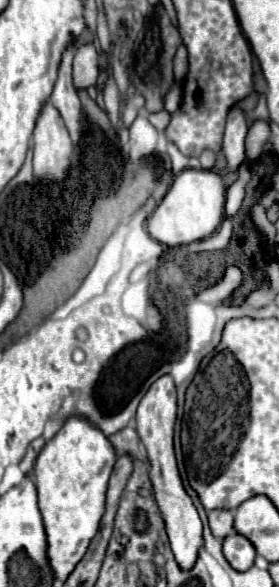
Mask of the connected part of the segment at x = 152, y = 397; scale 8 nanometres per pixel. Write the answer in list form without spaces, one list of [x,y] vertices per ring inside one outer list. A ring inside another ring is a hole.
[[[164,374],[162,378],[158,378],[148,392],[144,394],[144,398],[138,404],[136,410],[136,432],[142,440],[142,444],[146,446],[148,452],[148,460],[150,460],[150,476],[152,476],[152,486],[154,486],[154,496],[156,496],[156,504],[164,516],[166,522],[166,532],[170,538],[170,546],[172,552],[176,556],[176,562],[180,564],[180,568],[192,568],[192,564],[196,562],[198,550],[204,544],[202,540],[202,522],[200,516],[190,500],[190,496],[186,494],[178,468],[176,468],[176,458],[174,458],[174,446],[172,446],[172,436],[174,436],[174,420],[176,420],[176,388],[174,388],[174,380],[170,374]]]

